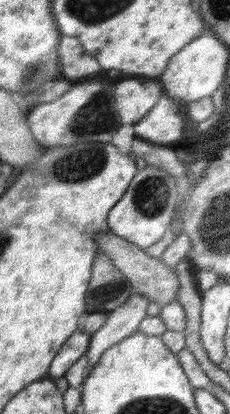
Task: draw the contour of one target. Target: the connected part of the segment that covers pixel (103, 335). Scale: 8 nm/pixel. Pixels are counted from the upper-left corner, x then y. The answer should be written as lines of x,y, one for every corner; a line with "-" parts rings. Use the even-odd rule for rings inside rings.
131,293
127,302
108,314
103,326
90,336
90,345
84,357
90,372
103,352
138,331
139,323
147,317
150,304
145,295

